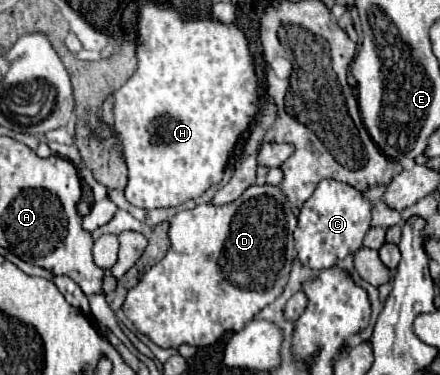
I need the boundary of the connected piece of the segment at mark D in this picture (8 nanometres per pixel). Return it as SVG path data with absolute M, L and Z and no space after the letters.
M252 185L248 187L236 201L228 203L228 205L222 205L222 207L214 207L210 203L204 203L204 205L198 205L190 211L180 211L178 215L174 215L170 219L170 229L168 229L168 239L170 239L170 249L168 253L164 255L162 261L158 261L154 267L150 267L138 281L136 287L132 287L128 291L128 297L124 301L124 315L134 323L134 327L146 335L150 341L154 341L156 345L160 347L174 347L178 349L180 345L194 345L194 347L206 347L206 345L212 345L216 343L226 331L240 331L244 329L244 325L248 321L254 319L256 313L260 313L266 305L270 305L284 289L284 285L288 283L288 273L290 273L290 267L292 267L292 261L296 259L296 249L294 249L294 237L292 237L292 231L296 227L296 215L292 213L290 205L288 205L288 199L284 197L284 193L280 191L280 187L272 187L272 185Z

